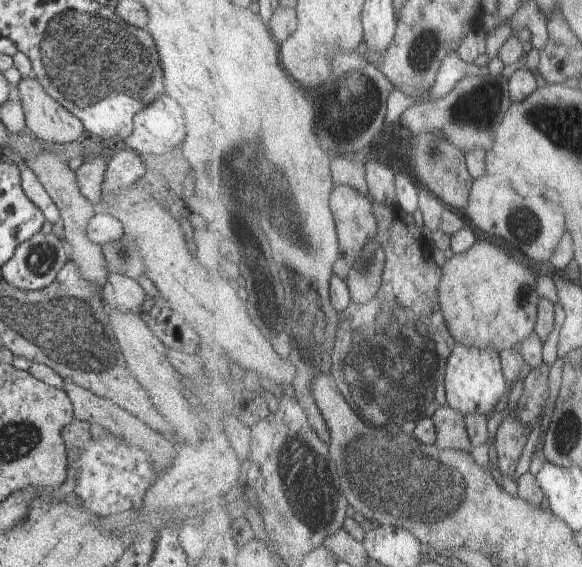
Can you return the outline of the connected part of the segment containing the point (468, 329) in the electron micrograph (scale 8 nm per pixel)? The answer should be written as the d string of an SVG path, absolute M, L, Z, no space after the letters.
M482 240L469 252L454 255L444 268L444 281L441 286L442 307L446 323L459 344L502 353L522 345L536 332L540 316L539 306L543 300L538 290L538 276L526 264L512 258L506 250Z

